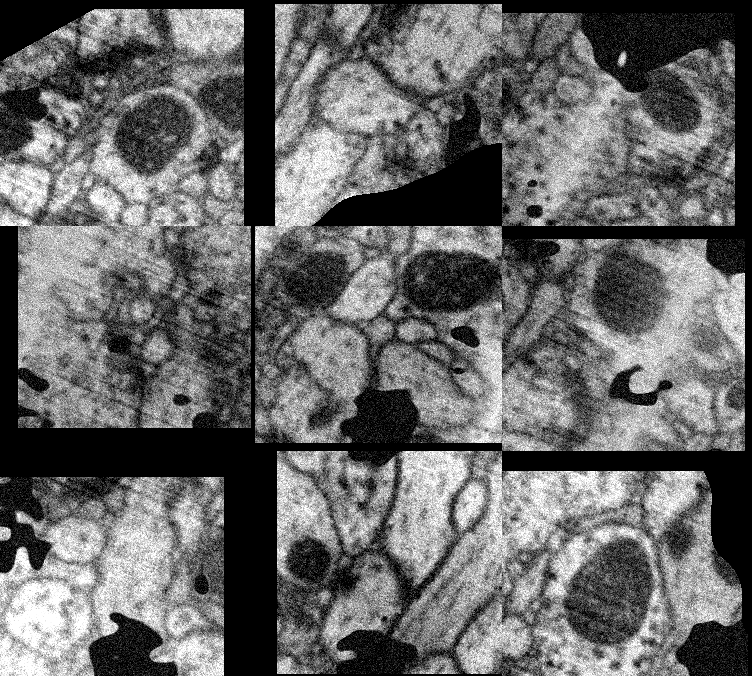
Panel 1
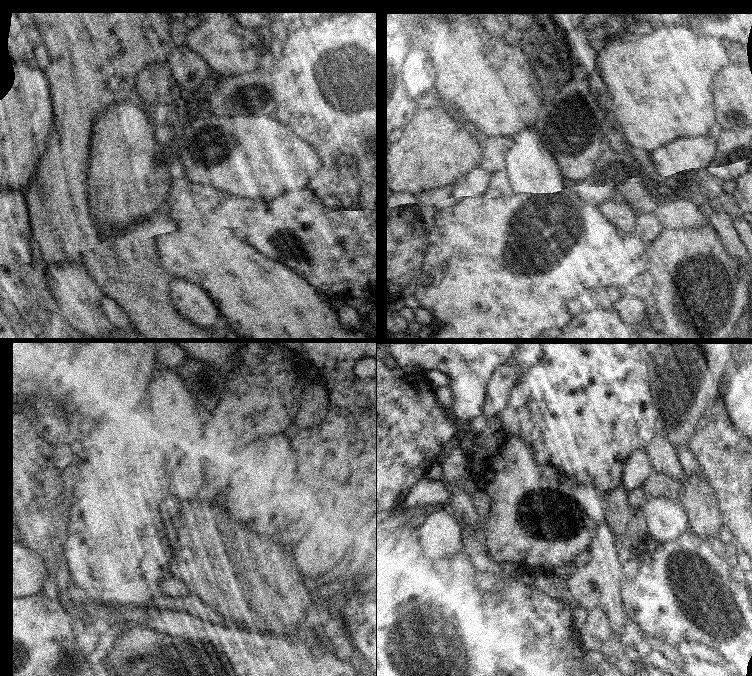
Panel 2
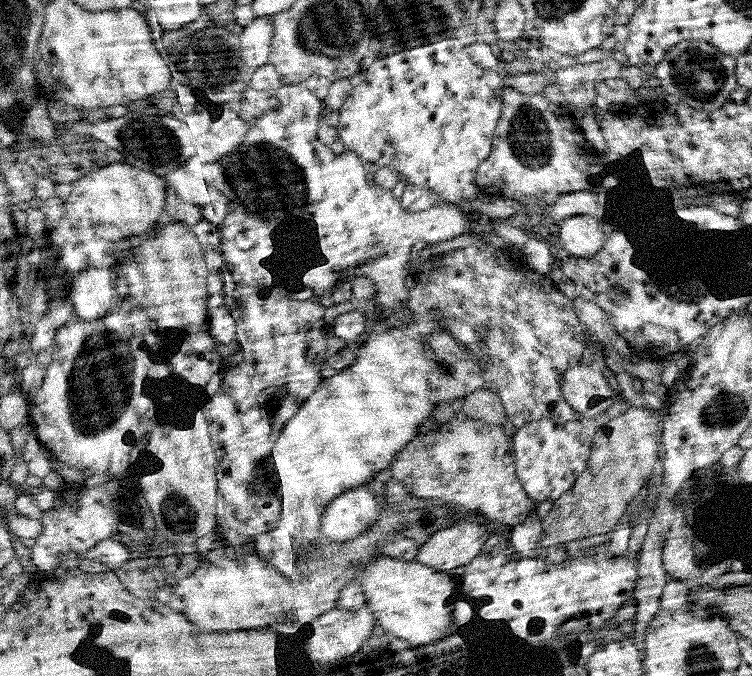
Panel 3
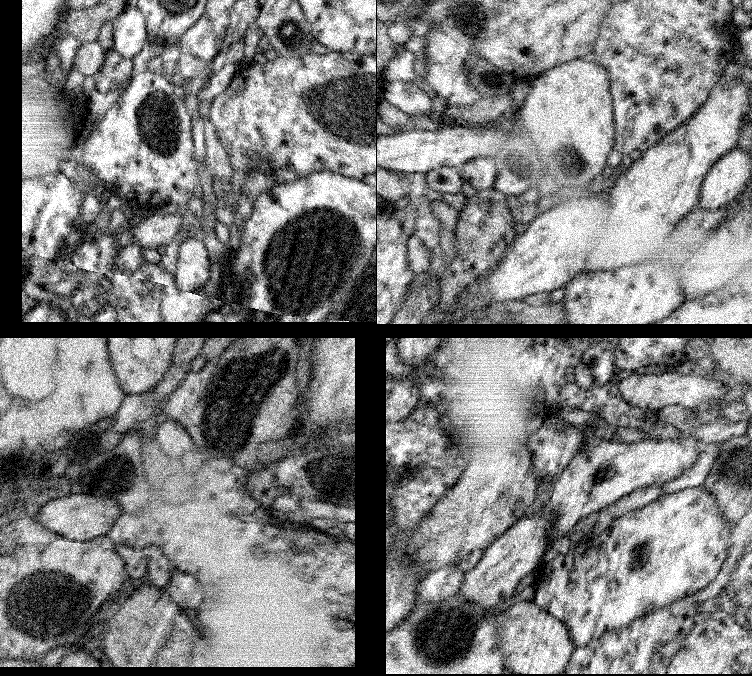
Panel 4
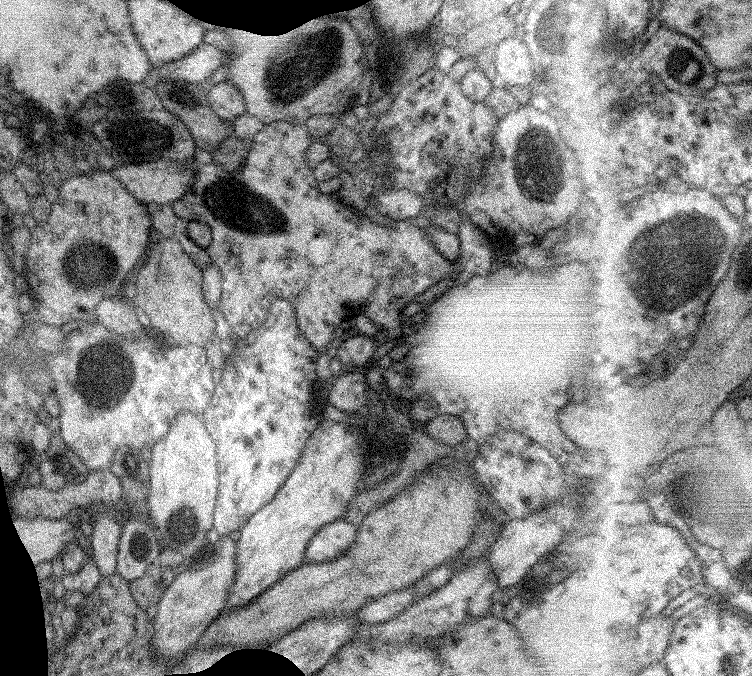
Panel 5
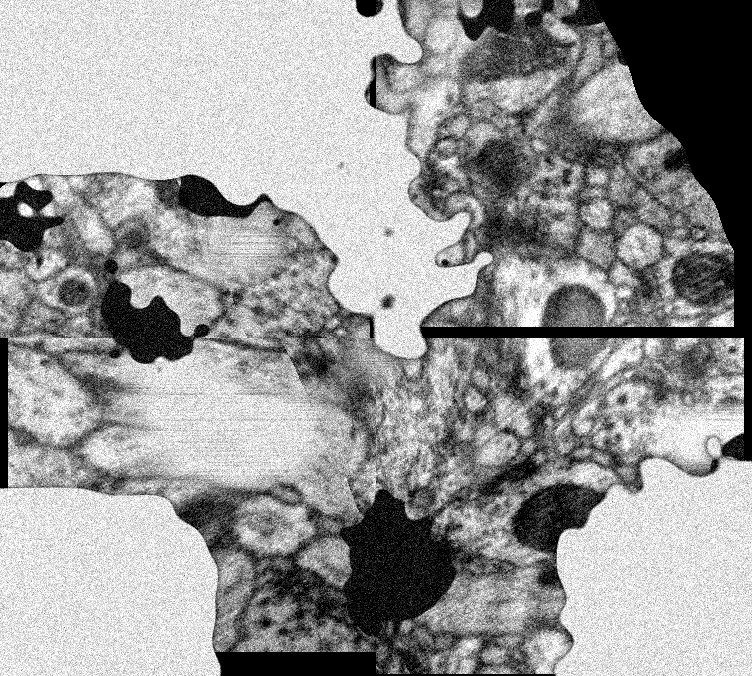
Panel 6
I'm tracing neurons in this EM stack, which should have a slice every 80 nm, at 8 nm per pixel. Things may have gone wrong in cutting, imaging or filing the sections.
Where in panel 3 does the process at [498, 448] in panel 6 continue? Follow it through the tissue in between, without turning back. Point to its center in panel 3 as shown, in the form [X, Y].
[582, 236]

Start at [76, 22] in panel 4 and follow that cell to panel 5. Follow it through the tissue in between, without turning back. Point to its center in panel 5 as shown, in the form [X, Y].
[490, 34]

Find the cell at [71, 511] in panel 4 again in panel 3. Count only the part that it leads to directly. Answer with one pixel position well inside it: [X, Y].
[207, 136]

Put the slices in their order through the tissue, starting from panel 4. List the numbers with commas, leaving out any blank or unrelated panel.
4, 6, 5, 1, 2, 3

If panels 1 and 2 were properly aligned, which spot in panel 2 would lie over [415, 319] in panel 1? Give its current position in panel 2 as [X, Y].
[482, 190]

